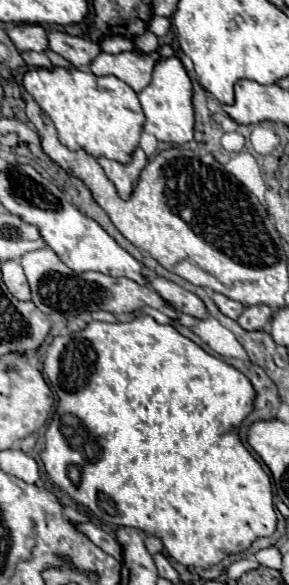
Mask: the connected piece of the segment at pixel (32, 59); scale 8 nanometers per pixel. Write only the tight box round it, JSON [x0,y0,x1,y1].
[20,52,52,68]

